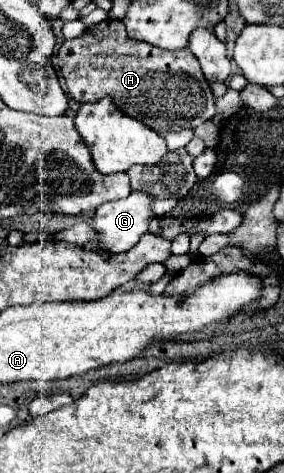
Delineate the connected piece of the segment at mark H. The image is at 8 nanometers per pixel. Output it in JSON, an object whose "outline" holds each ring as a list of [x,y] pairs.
{"outline":[[[106,19],[72,41],[64,41],[58,61],[66,87],[78,103],[96,103],[104,95],[128,117],[142,121],[158,135],[194,129],[216,115],[214,95],[190,49],[166,51],[130,39],[122,21]]]}

